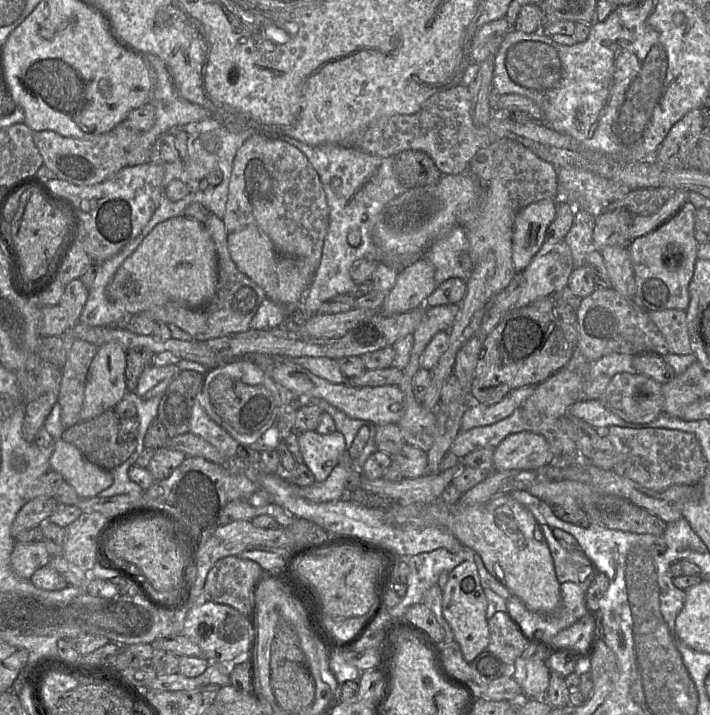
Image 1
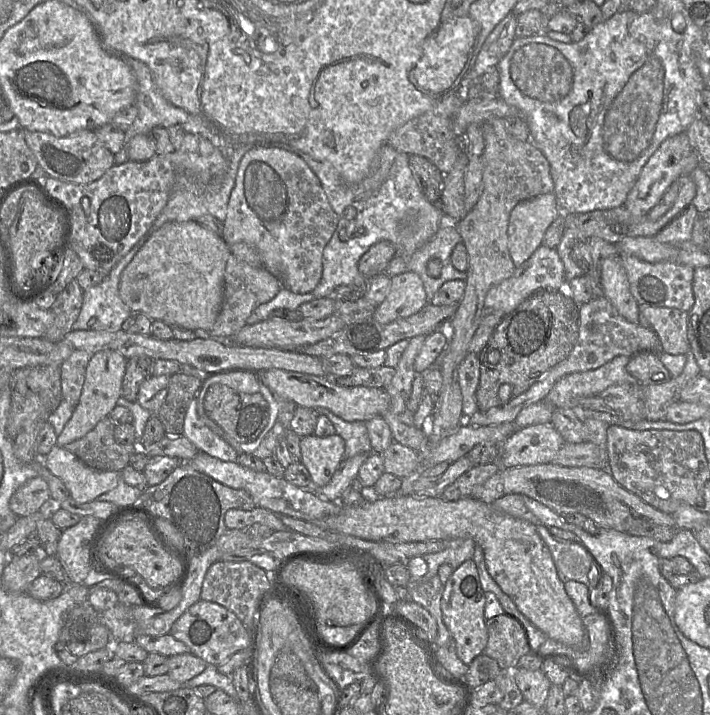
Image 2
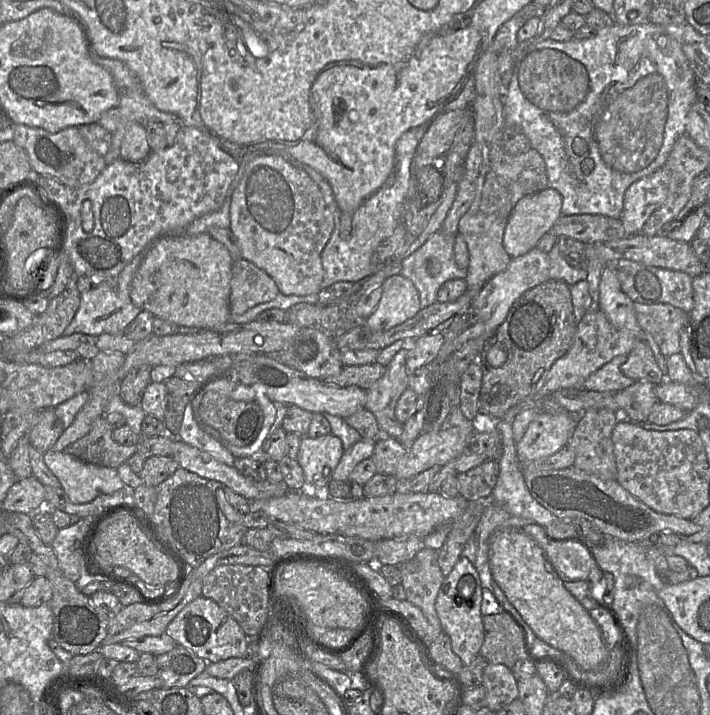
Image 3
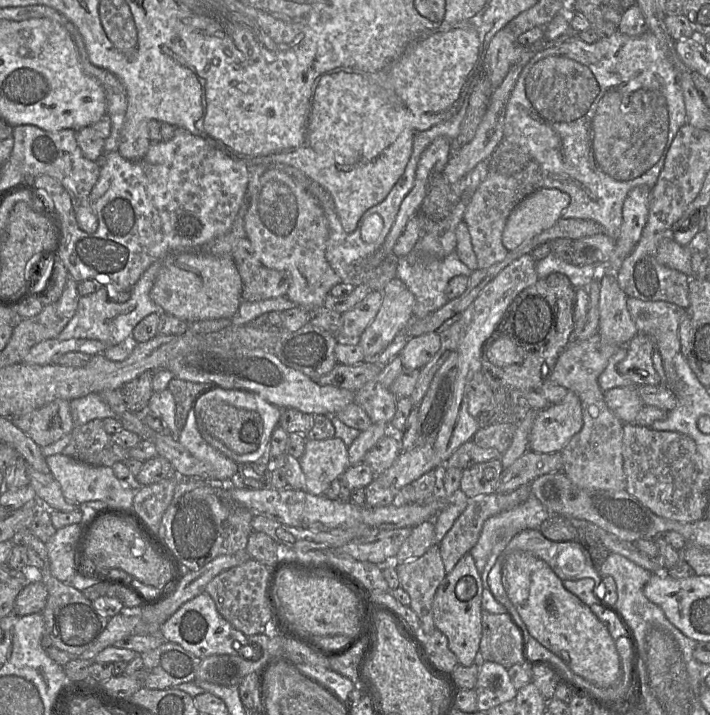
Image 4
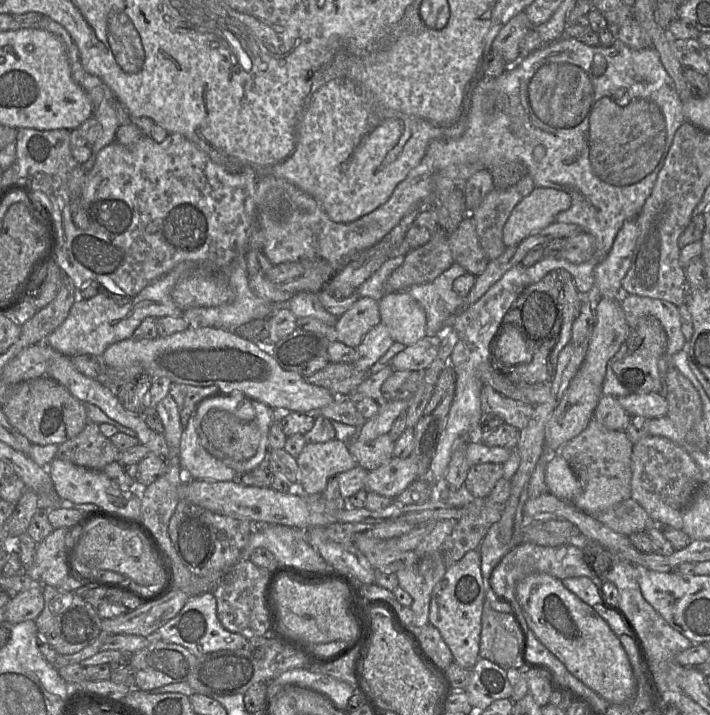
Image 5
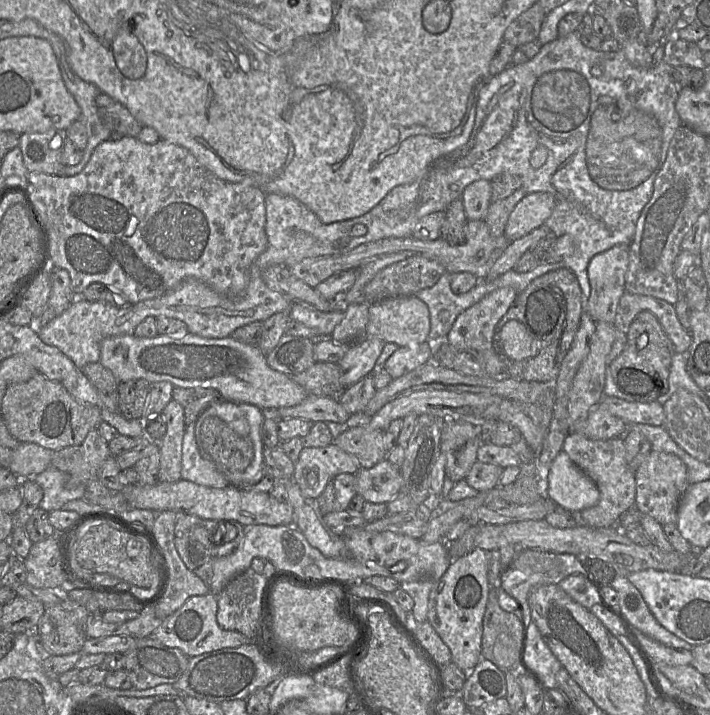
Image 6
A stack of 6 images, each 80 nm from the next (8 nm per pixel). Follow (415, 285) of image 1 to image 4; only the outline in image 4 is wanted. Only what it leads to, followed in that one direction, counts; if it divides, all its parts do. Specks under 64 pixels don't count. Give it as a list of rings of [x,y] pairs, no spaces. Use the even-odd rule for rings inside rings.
[[[398,277],[392,278],[382,293],[380,310],[364,330],[358,343],[367,360],[375,360],[415,319],[415,297]]]

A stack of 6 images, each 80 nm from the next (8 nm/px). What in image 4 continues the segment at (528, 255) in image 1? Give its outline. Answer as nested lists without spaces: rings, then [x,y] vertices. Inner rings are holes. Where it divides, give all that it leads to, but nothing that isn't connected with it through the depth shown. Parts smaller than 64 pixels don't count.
[[[540,188],[512,210],[502,234],[502,243],[512,251],[524,241],[553,226],[569,206],[570,196],[556,188]]]

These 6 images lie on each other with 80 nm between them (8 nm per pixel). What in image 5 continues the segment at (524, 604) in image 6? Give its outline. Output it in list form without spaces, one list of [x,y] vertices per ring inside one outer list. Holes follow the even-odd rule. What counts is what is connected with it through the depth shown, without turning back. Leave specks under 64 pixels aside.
[[[524,542],[511,549],[499,562],[493,570],[490,577],[490,585],[495,594],[502,600],[510,601],[516,614],[518,615],[524,630],[528,630],[522,609],[516,599],[516,585],[526,576],[538,573],[545,573],[559,580],[572,577],[587,577],[599,588],[604,583],[603,578],[599,576],[589,567],[584,558],[581,543],[571,543],[558,547],[539,546],[531,542]]]

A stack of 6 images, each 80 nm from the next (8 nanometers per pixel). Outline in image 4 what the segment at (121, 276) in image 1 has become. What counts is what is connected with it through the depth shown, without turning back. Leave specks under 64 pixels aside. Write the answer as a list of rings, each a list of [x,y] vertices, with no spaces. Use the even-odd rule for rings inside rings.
[[[207,252],[172,254],[162,260],[162,266],[150,291],[151,299],[163,313],[189,323],[208,319],[231,319],[242,301],[243,283],[233,259]]]

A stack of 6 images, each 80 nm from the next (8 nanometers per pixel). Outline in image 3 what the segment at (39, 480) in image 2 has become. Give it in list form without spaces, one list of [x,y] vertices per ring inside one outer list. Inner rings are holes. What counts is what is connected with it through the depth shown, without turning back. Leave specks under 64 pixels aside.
[[[33,475],[16,481],[8,490],[2,510],[32,514],[45,501],[45,486]]]

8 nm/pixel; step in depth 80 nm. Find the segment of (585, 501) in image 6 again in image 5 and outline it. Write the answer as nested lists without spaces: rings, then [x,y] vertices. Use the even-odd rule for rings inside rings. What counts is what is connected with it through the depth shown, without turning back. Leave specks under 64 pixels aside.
[[[553,453],[545,470],[546,492],[571,502],[582,490],[575,473],[560,453]]]

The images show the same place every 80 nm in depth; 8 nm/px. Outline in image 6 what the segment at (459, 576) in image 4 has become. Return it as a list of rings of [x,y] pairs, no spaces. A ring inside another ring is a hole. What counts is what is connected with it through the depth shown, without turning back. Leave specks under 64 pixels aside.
[[[480,548],[452,560],[448,570],[429,594],[427,621],[451,652],[451,662],[469,674],[482,659],[483,618],[490,586],[488,568],[490,552]]]

